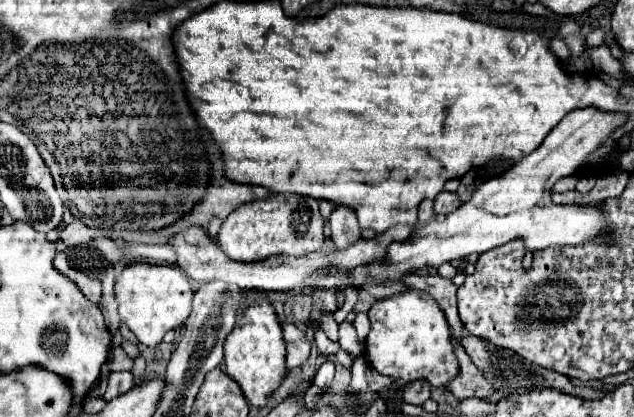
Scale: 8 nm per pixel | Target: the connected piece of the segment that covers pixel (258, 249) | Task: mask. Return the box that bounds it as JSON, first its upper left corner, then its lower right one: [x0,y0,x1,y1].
[219,195,323,263]

